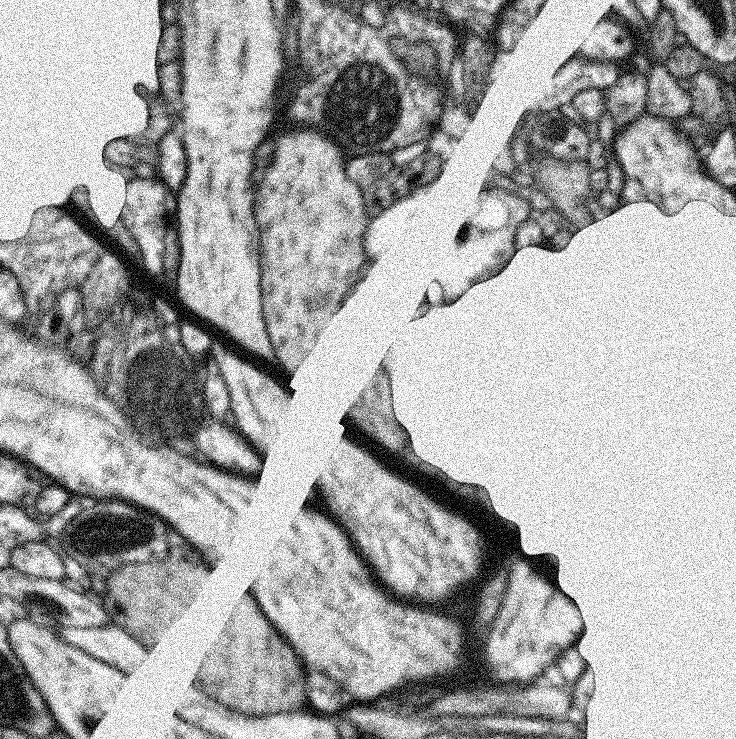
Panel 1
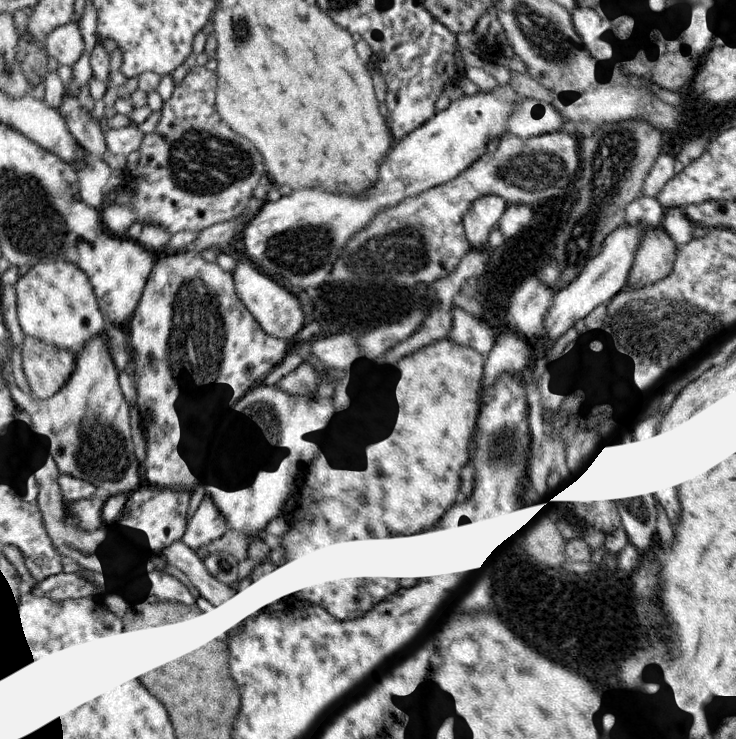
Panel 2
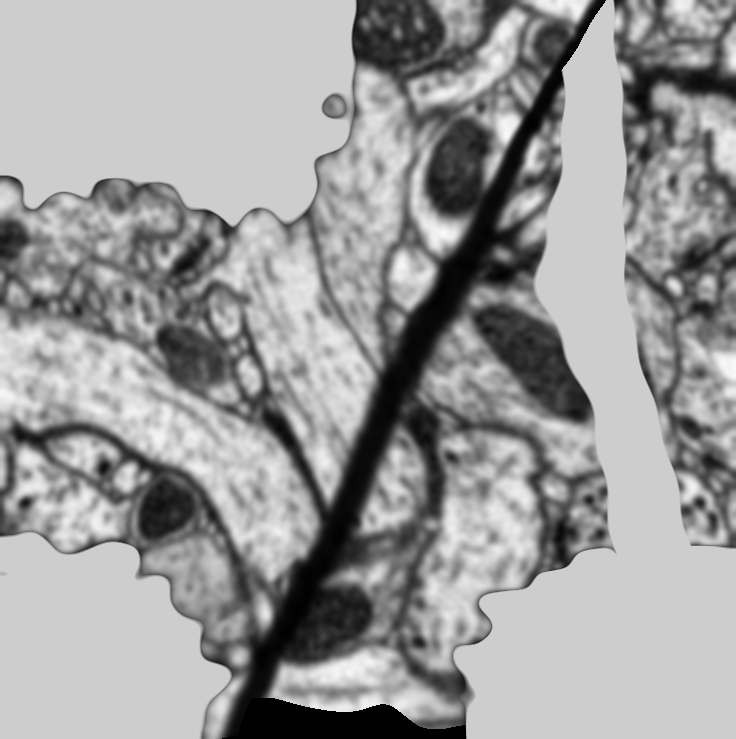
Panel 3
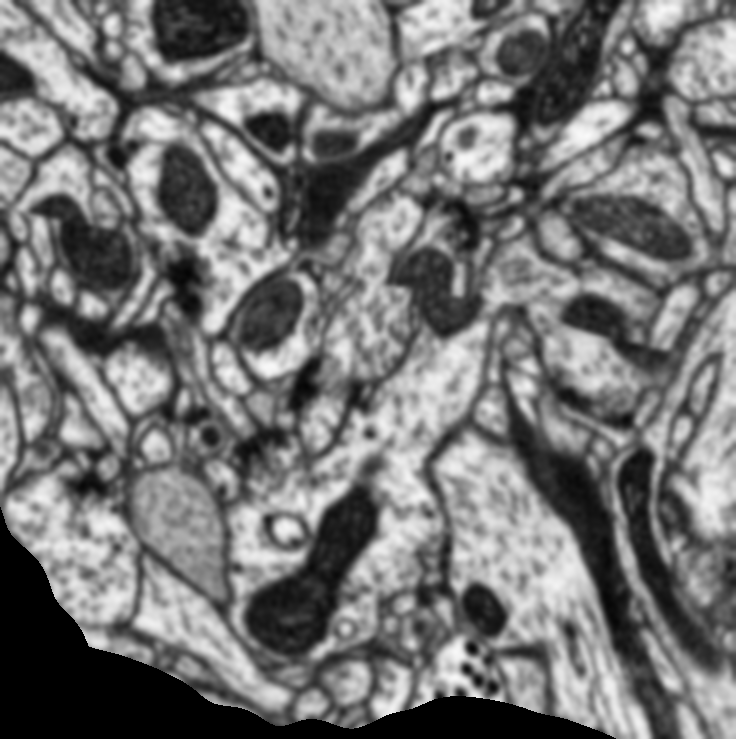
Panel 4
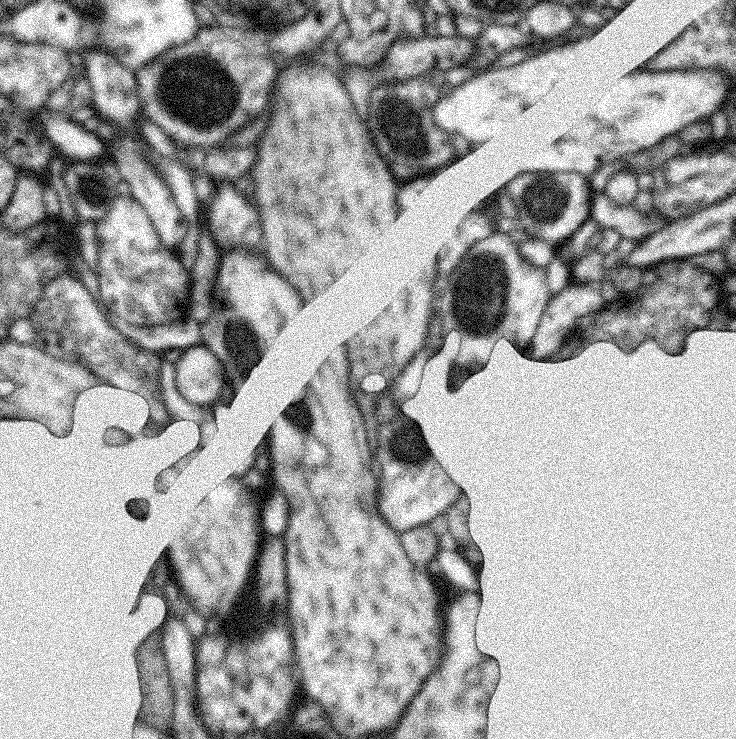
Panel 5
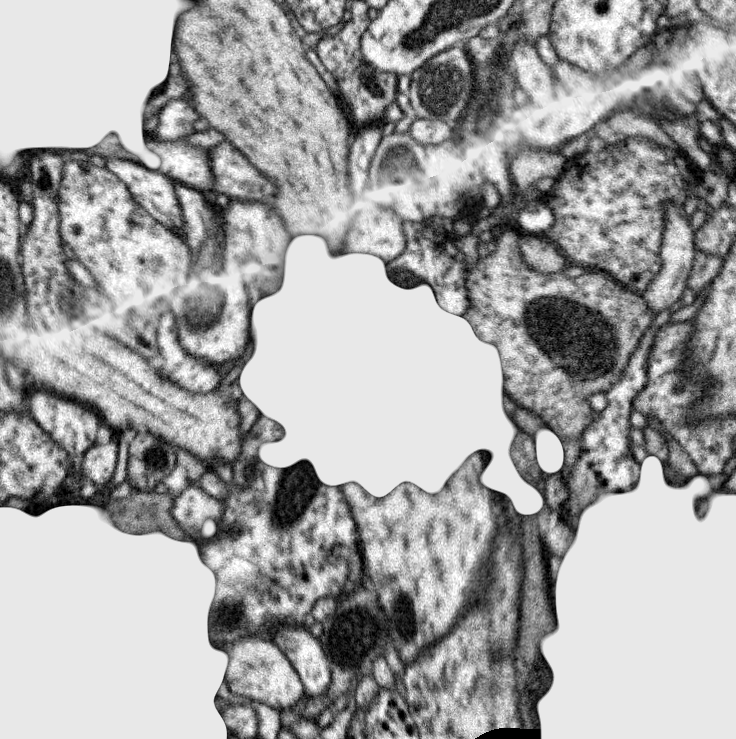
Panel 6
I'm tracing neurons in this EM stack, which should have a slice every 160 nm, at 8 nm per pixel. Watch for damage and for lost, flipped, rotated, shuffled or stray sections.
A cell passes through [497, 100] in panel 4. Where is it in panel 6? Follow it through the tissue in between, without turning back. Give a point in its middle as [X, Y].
[423, 131]

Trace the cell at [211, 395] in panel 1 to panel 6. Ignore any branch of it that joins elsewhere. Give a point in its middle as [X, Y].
[194, 375]

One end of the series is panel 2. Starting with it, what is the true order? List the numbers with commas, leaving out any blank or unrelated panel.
2, 4, 6, 5, 3, 1

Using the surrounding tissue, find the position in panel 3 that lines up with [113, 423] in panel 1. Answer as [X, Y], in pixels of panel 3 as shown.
[167, 389]

